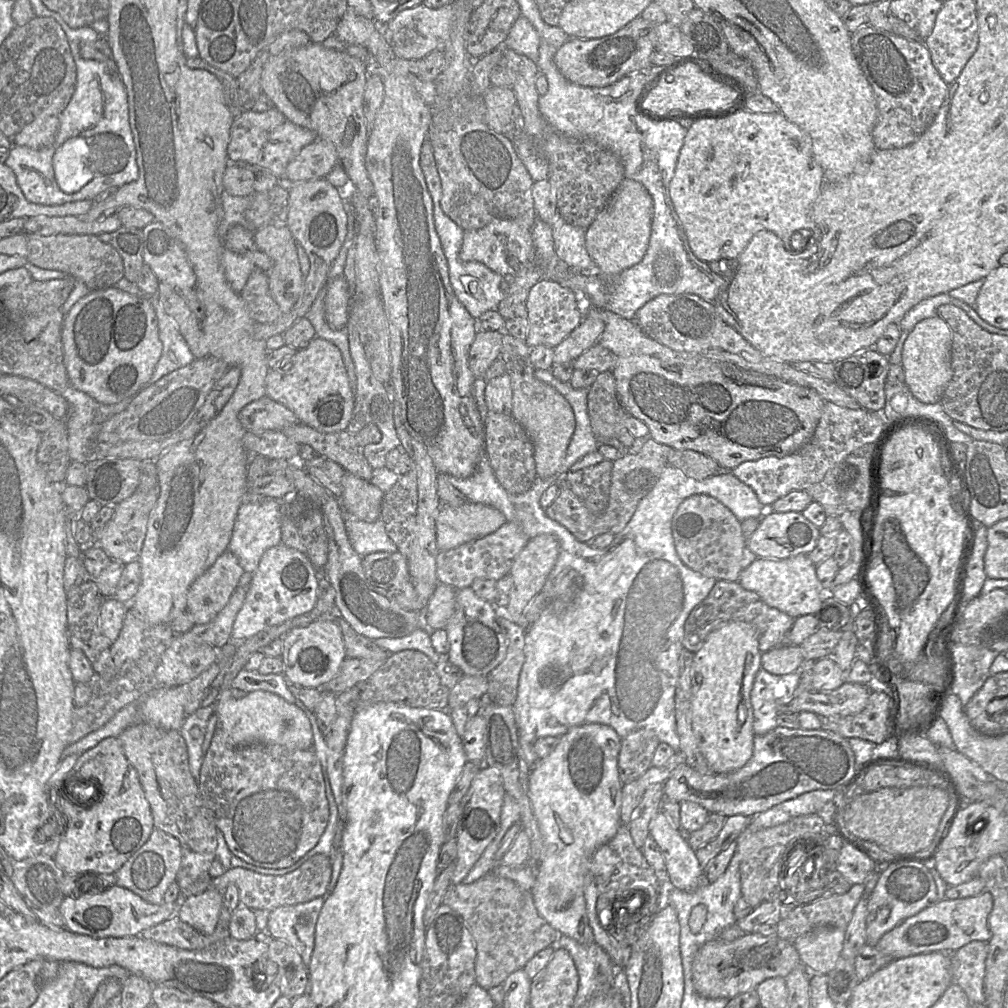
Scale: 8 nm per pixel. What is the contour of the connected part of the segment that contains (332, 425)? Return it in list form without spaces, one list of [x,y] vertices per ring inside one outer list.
[[[319,337],[297,350],[287,369],[268,370],[266,395],[293,411],[300,422],[325,433],[346,430],[355,405],[339,348]]]

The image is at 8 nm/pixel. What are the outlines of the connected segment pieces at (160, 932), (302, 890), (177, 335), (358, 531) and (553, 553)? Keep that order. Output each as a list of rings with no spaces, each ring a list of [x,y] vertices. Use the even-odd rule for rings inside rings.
[[[175,914],[170,919],[144,930],[144,939],[185,950],[201,950],[230,936],[228,924],[218,924],[210,935],[202,934]]]
[[[316,854],[284,875],[264,875],[242,867],[231,867],[222,876],[212,878],[210,888],[224,891],[229,884],[233,883],[238,887],[241,904],[252,910],[271,911],[279,906],[303,903],[316,897],[326,897],[331,873],[330,856]]]
[[[159,296],[146,297],[150,297],[150,302],[156,313],[162,353],[152,376],[142,385],[142,390],[148,388],[165,375],[192,363],[196,359],[175,323],[164,312]]]
[[[343,506],[342,517],[349,541],[362,558],[375,552],[398,551],[397,546],[387,535],[381,517],[374,522],[366,522],[347,512]]]
[[[541,534],[530,539],[514,560],[509,574],[512,578],[510,600],[505,612],[509,618],[525,631],[530,628],[531,624],[524,616],[524,609],[530,601],[542,591],[547,578],[557,561],[558,555],[558,540],[553,535]]]

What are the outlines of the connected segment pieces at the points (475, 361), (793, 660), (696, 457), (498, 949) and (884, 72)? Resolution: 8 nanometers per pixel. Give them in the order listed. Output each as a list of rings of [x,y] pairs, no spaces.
[[[478,331],[471,345],[468,365],[476,378],[483,378],[492,363],[500,357],[505,331]]]
[[[783,644],[761,655],[761,668],[774,675],[789,674],[805,664],[799,646]]]
[[[672,448],[667,455],[667,465],[680,469],[687,477],[701,481],[720,474],[720,465],[711,457],[693,450]]]
[[[489,873],[470,884],[451,883],[442,903],[459,913],[469,927],[476,948],[475,980],[486,990],[502,985],[509,974],[522,969],[537,952],[549,946],[556,946],[558,932],[538,913],[531,892],[520,888],[512,880]]]
[[[865,25],[851,34],[851,47],[876,100],[877,121],[872,131],[876,149],[902,148],[914,143],[934,120],[948,90],[924,42]]]

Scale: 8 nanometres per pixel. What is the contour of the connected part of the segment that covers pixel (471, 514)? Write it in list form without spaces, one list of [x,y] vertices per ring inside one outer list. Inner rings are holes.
[[[482,503],[442,504],[436,518],[437,547],[439,551],[458,547],[495,532],[506,522],[501,511]]]

